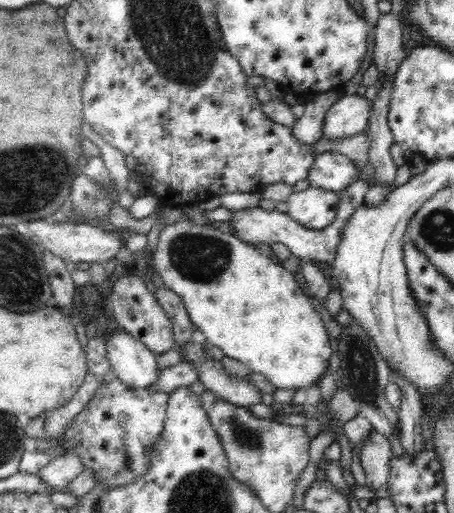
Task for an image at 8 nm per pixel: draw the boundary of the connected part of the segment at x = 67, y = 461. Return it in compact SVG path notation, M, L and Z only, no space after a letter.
M65 455L52 459L37 476L42 483L51 488L51 493L66 489L67 485L82 473L82 464L77 455Z

